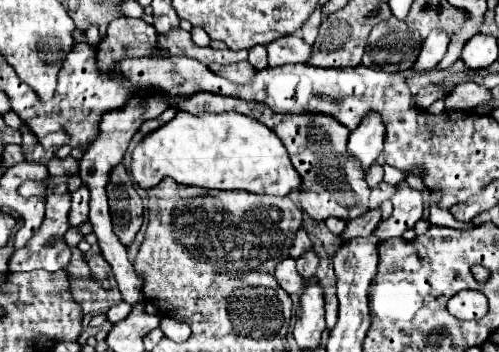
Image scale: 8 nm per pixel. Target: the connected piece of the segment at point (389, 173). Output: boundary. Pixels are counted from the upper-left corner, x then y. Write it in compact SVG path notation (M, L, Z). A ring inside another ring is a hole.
M385 164L383 168L385 168L385 178L383 178L383 180L385 180L387 184L397 184L397 182L405 180L405 172L401 172L401 170L397 170L397 168L389 166L389 164Z

